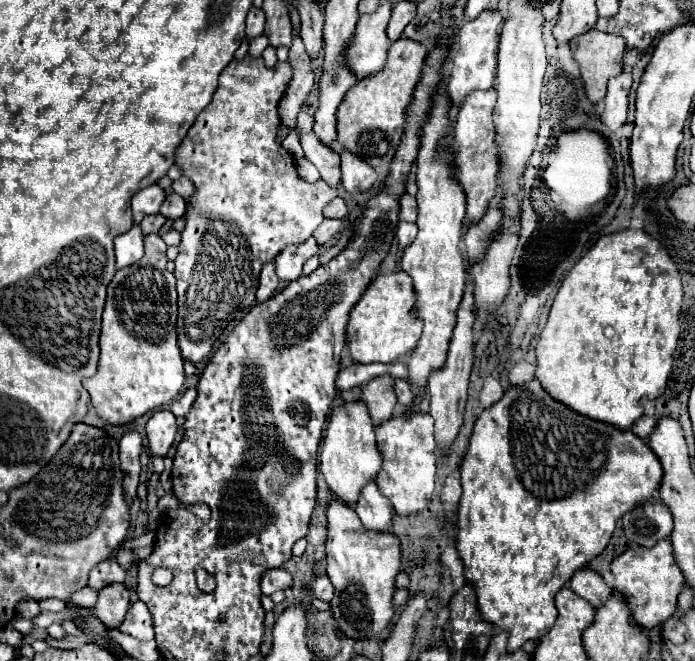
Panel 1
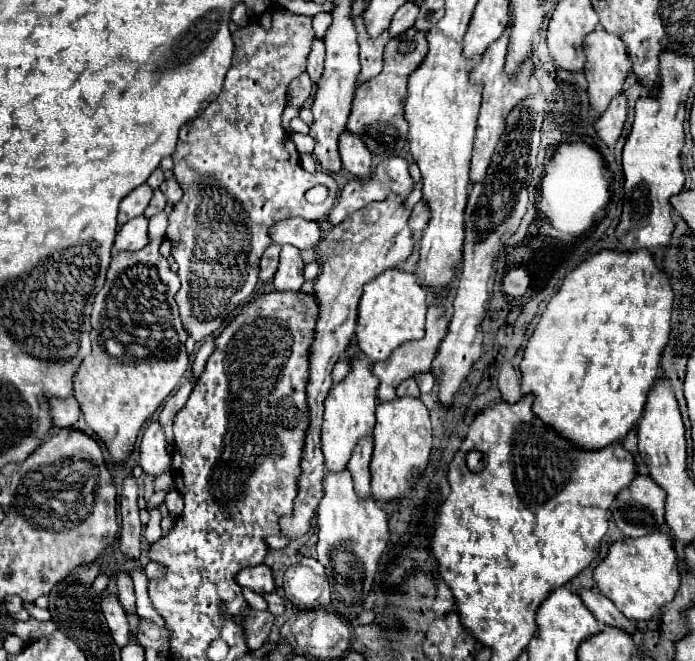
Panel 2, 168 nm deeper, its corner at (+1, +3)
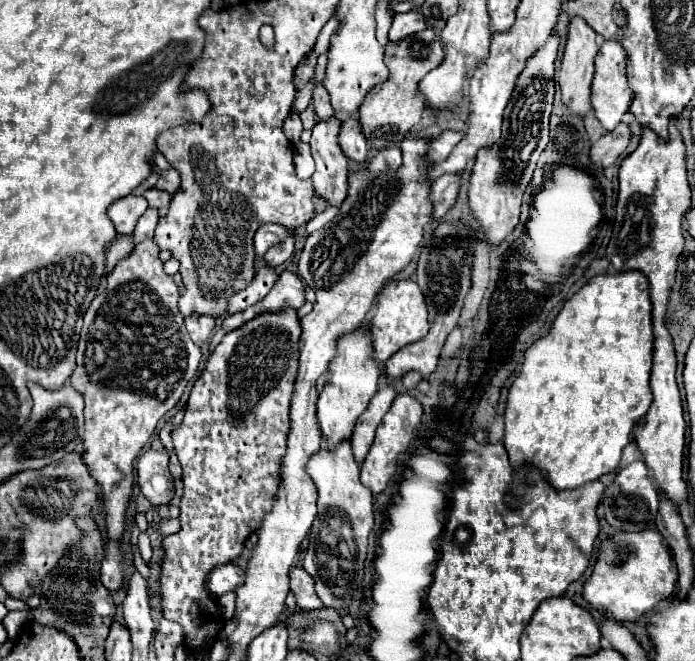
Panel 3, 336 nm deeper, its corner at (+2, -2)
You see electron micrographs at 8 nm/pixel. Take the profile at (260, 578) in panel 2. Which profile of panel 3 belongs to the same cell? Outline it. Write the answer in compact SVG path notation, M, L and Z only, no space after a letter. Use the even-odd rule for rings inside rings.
M234 564L218 566L210 572L210 592L216 598L220 598L222 594L226 594L230 590L236 590L242 582L244 582L244 572Z

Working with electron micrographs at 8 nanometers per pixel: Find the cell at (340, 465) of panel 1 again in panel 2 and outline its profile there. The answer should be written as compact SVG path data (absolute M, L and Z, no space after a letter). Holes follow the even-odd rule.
M355 355L351 359L351 373L337 385L333 385L331 395L325 399L325 415L323 415L323 429L321 429L321 449L325 455L325 467L331 473L341 473L347 469L351 453L355 451L357 443L363 437L373 433L375 425L375 389L379 381L373 377L365 357Z

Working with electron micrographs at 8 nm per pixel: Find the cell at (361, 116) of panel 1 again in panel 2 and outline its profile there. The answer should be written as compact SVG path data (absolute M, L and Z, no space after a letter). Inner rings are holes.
M409 29L389 39L389 43L385 45L383 71L355 89L347 131L363 139L367 149L377 157L399 155L407 145L407 121L403 117L405 99L407 99L407 81L411 71L415 71L421 65L425 53L427 53L427 39L425 33L417 29Z

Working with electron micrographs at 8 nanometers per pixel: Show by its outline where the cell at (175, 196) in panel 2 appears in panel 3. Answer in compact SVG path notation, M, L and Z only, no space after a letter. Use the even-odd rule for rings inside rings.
M168 168L168 170L160 172L156 188L158 190L166 190L168 194L174 194L180 188L180 174L174 168Z

